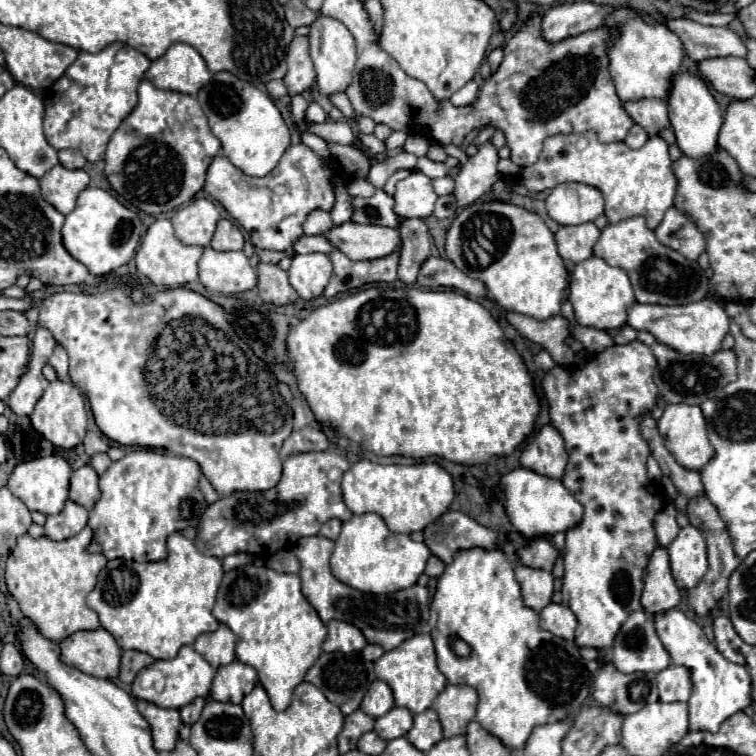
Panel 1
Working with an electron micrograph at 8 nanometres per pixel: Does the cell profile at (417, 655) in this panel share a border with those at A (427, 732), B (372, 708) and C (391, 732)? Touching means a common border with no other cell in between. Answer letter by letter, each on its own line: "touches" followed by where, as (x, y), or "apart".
A: touches (423, 710)
B: touches (390, 689)
C: touches (405, 708)

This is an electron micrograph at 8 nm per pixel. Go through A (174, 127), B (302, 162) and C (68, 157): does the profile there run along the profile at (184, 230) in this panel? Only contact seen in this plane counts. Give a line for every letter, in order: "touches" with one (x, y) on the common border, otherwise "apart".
A: touches (184, 203)
B: touches (211, 199)
C: apart

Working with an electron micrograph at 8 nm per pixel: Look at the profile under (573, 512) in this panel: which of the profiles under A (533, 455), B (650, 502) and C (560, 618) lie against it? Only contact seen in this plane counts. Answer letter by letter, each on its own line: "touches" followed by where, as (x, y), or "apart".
A: touches (538, 473)
B: touches (578, 502)
C: apart

